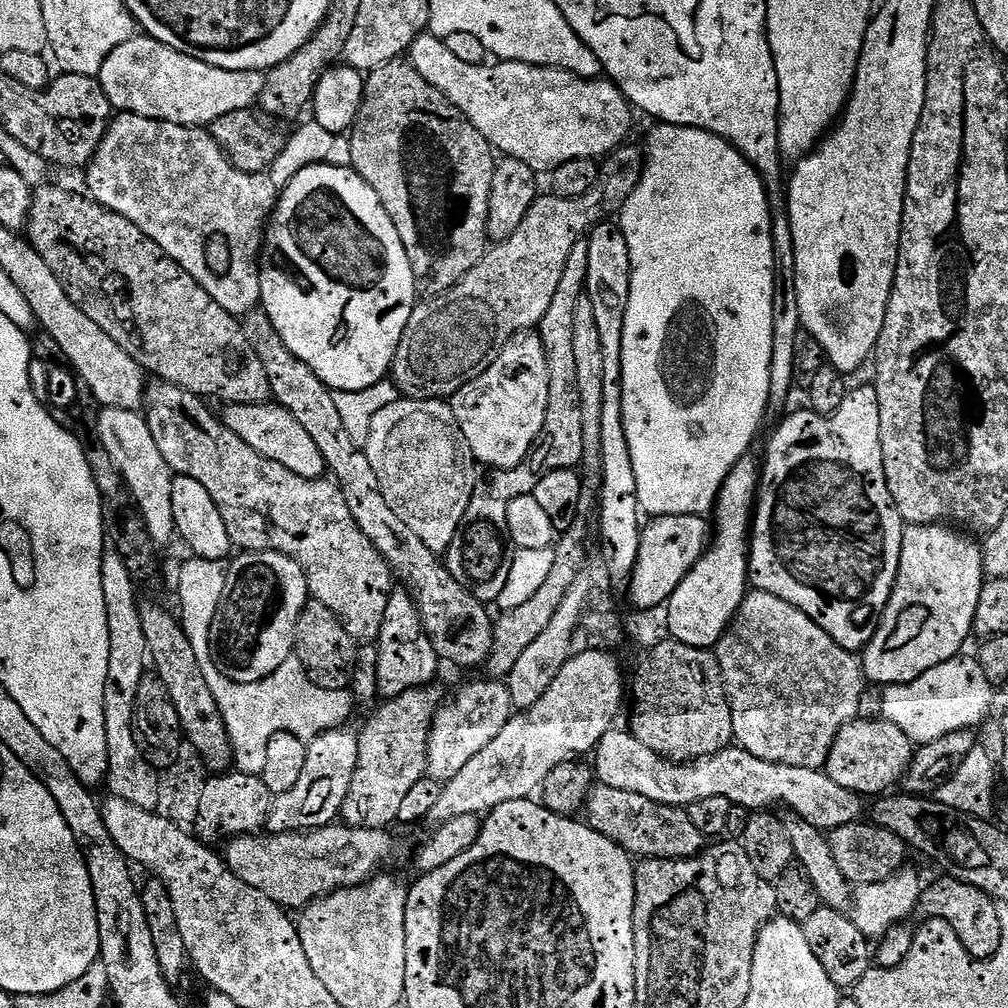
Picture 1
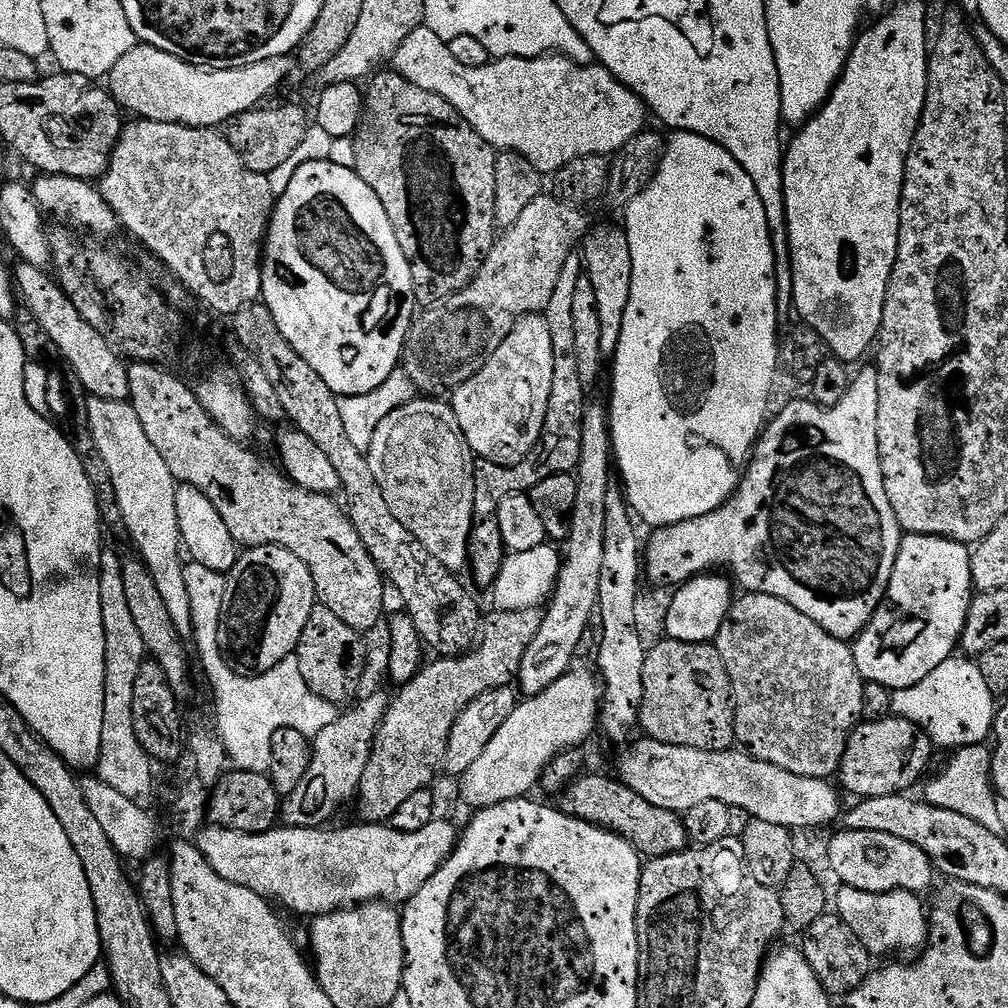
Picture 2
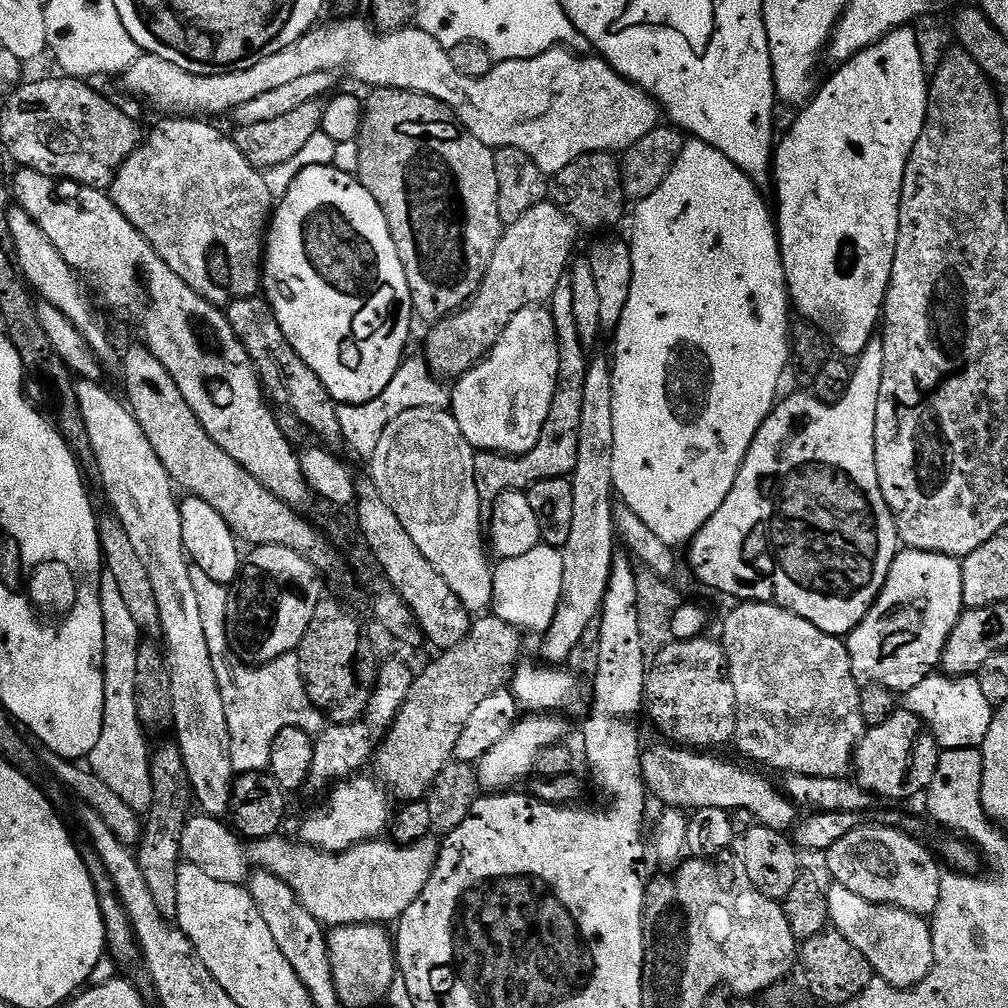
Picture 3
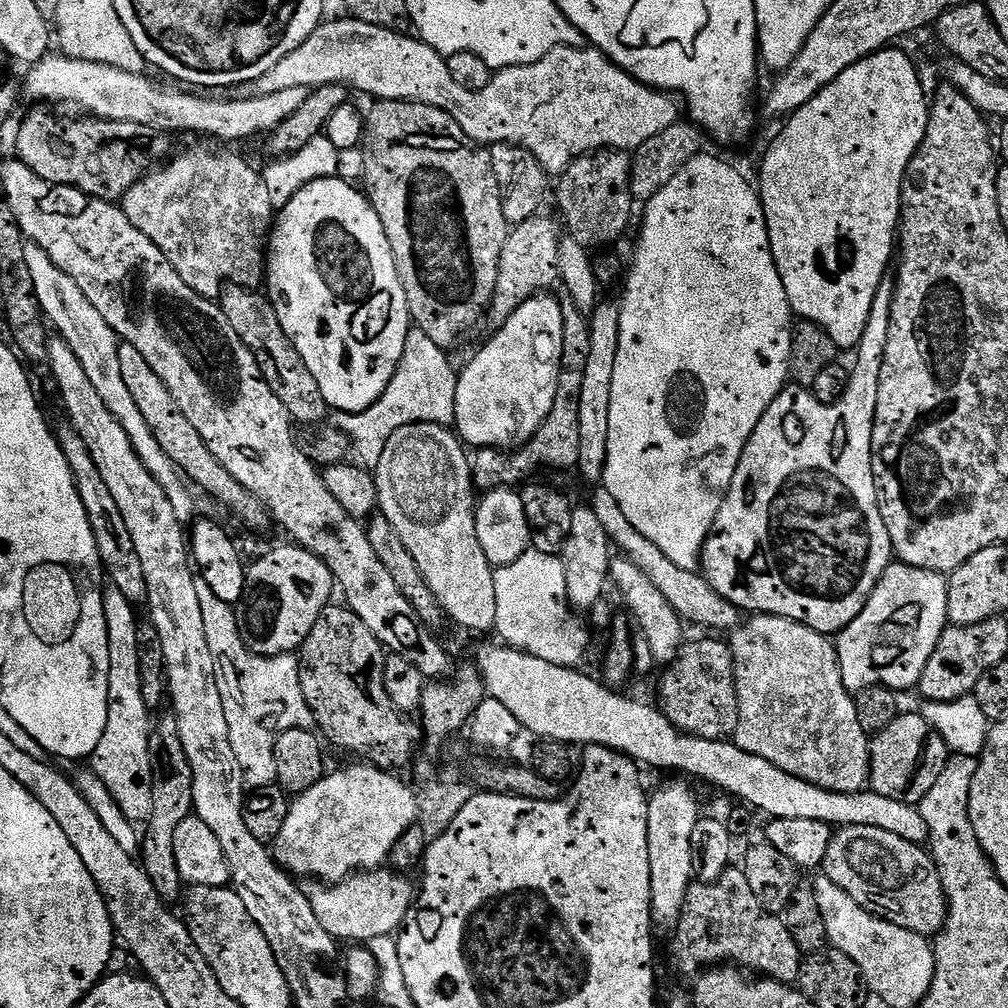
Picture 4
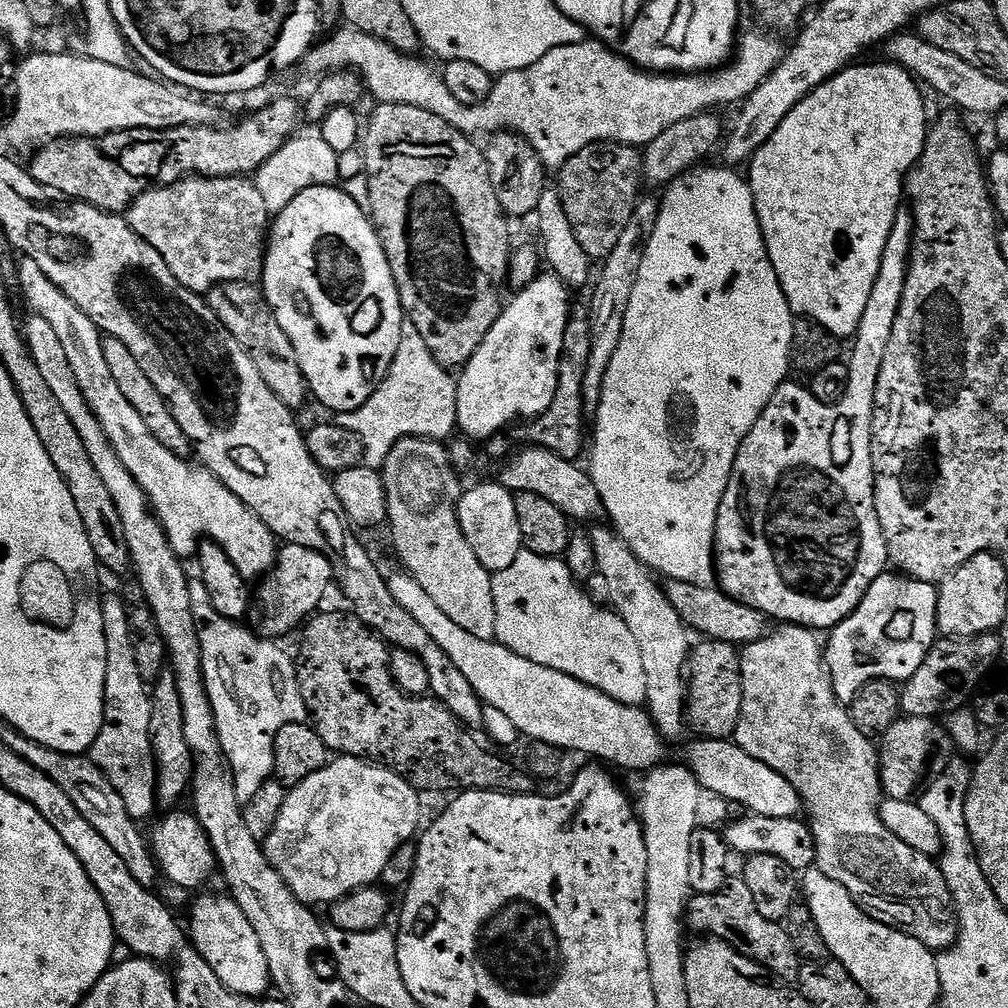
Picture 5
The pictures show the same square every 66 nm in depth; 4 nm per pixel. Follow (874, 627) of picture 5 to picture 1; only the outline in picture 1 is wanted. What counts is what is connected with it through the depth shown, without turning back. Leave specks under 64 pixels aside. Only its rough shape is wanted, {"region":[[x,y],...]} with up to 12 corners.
{"region":[[904,529],[862,653],[873,685],[961,655],[984,589],[979,543]]}

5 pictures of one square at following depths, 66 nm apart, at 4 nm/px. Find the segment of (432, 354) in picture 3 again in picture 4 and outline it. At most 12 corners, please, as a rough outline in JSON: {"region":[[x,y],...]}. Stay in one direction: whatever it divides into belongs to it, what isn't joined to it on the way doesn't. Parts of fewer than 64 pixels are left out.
{"region":[[544,214],[515,225],[486,309],[493,325],[557,283],[561,237]]}

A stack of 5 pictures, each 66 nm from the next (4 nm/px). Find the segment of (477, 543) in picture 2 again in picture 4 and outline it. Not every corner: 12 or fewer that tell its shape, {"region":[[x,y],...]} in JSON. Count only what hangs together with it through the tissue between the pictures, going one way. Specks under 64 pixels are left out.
{"region":[[559,297],[562,358],[554,406],[515,450],[471,457],[480,490],[578,465],[578,394],[590,355],[588,317]]}

